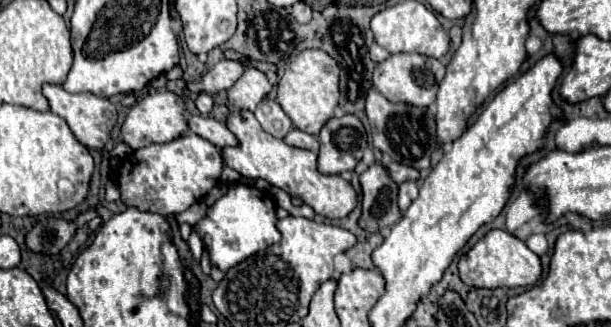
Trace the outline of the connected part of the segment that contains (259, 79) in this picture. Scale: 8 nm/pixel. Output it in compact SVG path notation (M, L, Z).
M248 67L228 91L228 101L238 109L254 111L256 105L270 93L270 89L272 85L268 83L266 75L254 67Z

